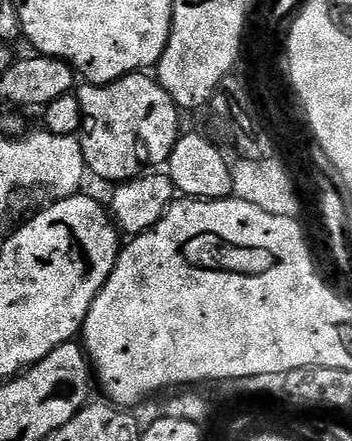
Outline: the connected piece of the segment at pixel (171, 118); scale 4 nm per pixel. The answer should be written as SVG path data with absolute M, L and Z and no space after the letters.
M138 72L110 83L84 83L78 87L76 96L85 116L84 131L79 137L92 177L94 174L105 182L120 184L138 177L143 168L161 168L168 163L181 135L181 112L154 77Z

